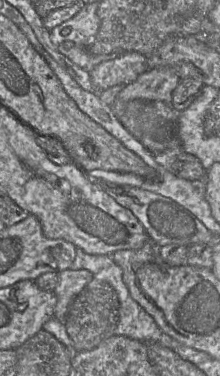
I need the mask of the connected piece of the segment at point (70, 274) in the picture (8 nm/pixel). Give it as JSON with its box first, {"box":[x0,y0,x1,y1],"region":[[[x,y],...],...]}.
{"box":[53,268,93,323],"region":[[[69,268],[59,272],[59,282],[53,291],[57,297],[54,318],[65,323],[72,301],[93,278],[93,274],[85,269]]]}

